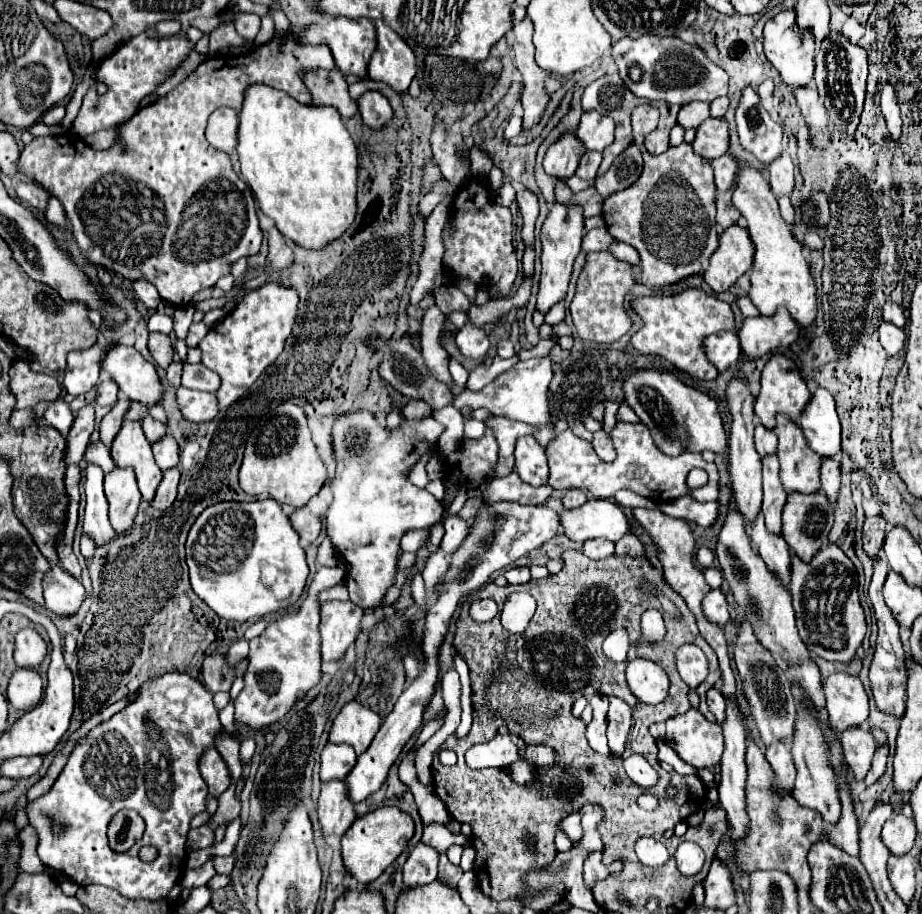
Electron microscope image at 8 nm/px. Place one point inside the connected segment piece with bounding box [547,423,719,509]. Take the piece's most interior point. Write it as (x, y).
(640, 467)

